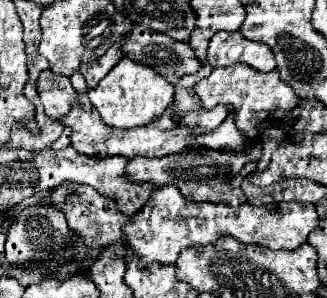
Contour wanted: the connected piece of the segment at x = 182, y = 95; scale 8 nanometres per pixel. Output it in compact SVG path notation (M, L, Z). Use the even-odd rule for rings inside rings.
M205 63L203 71L199 71L197 75L187 75L185 83L175 85L175 105L177 105L175 119L179 119L179 123L191 127L195 135L199 135L201 131L215 129L227 117L227 113L233 110L232 105L223 104L207 111L207 109L203 109L201 99L197 99L197 95L193 95L193 85L197 81L201 81L203 77L207 77L209 73L211 73L211 67Z

